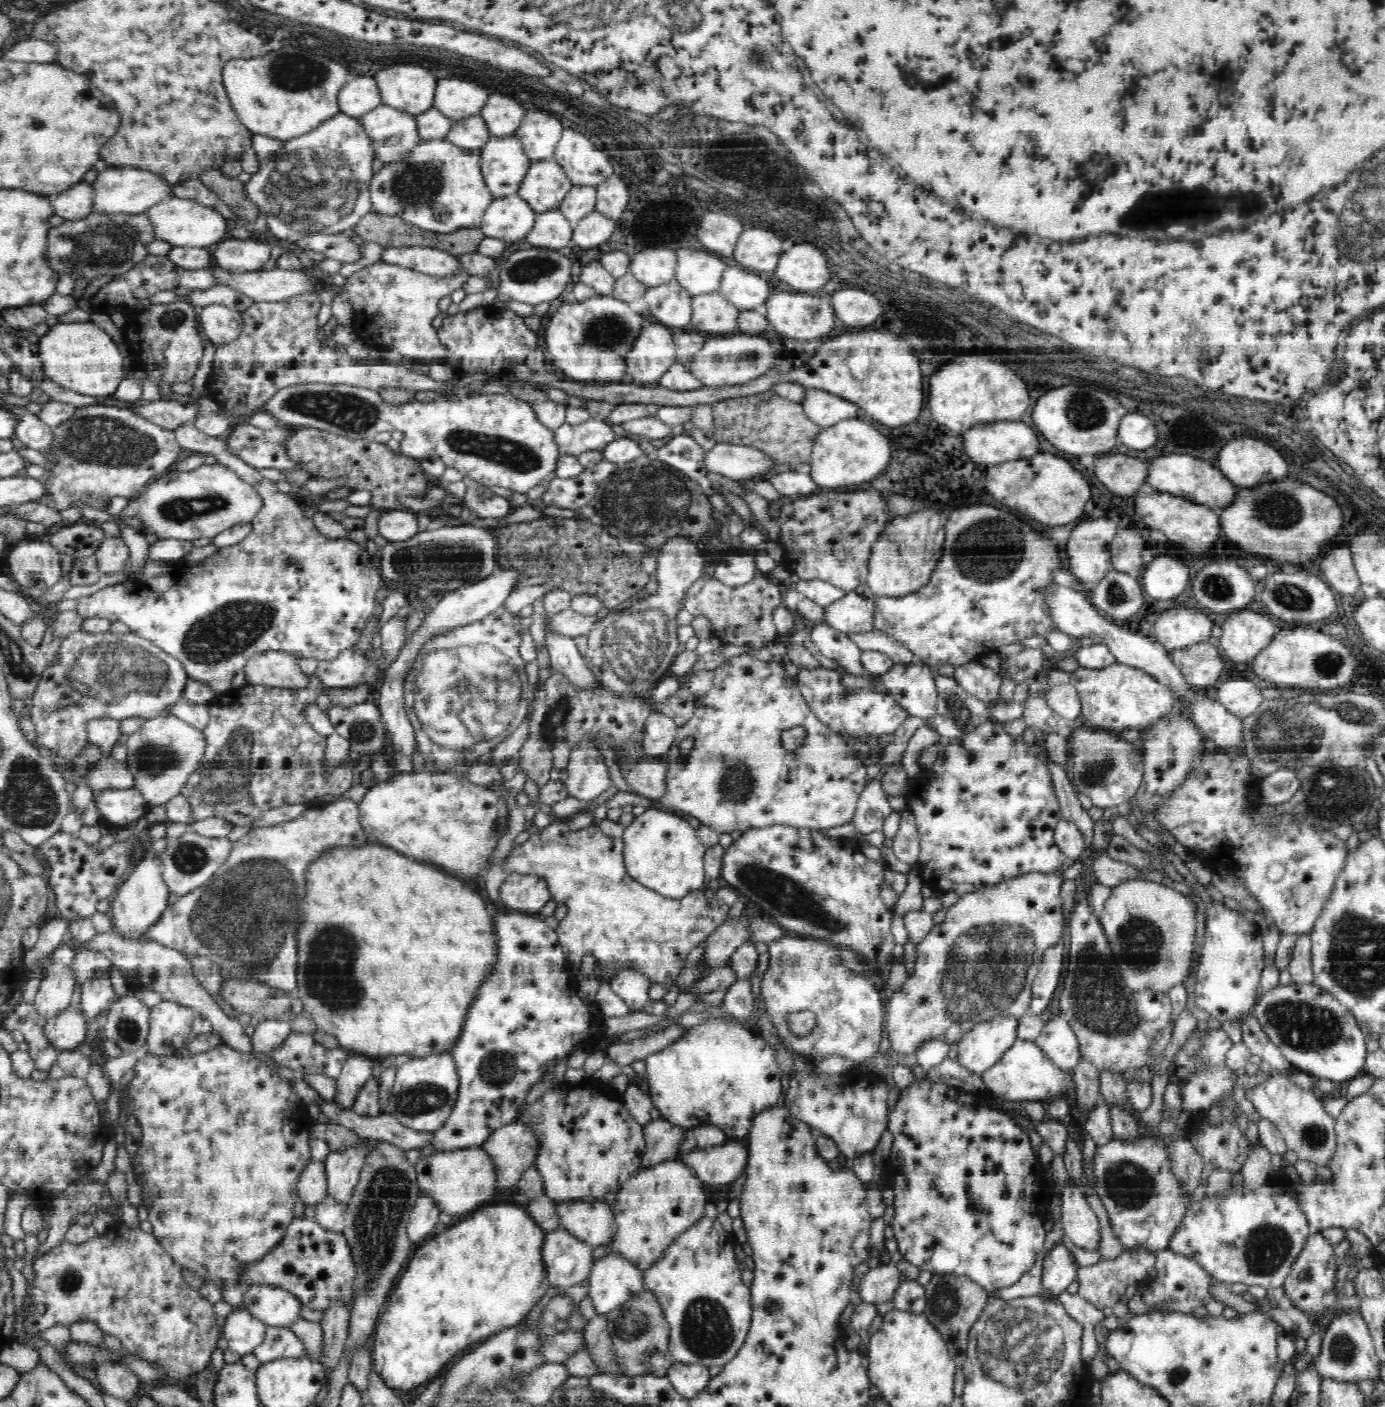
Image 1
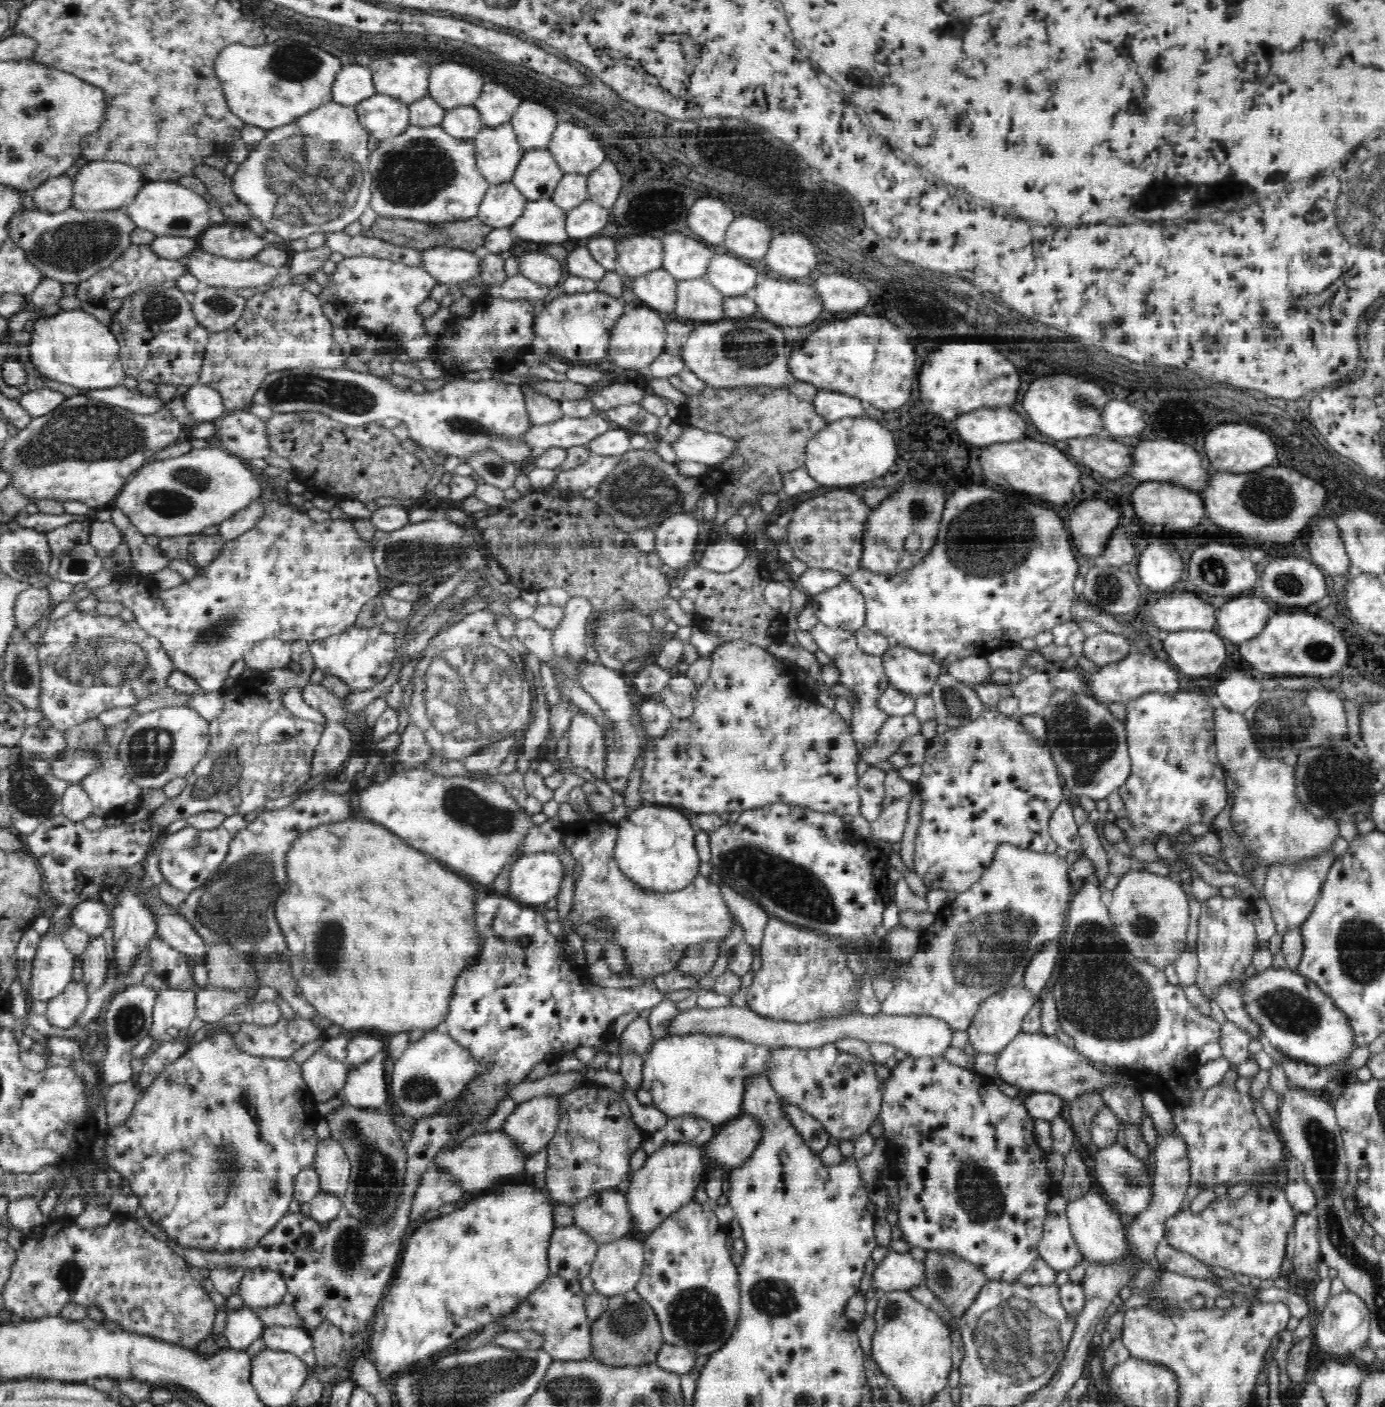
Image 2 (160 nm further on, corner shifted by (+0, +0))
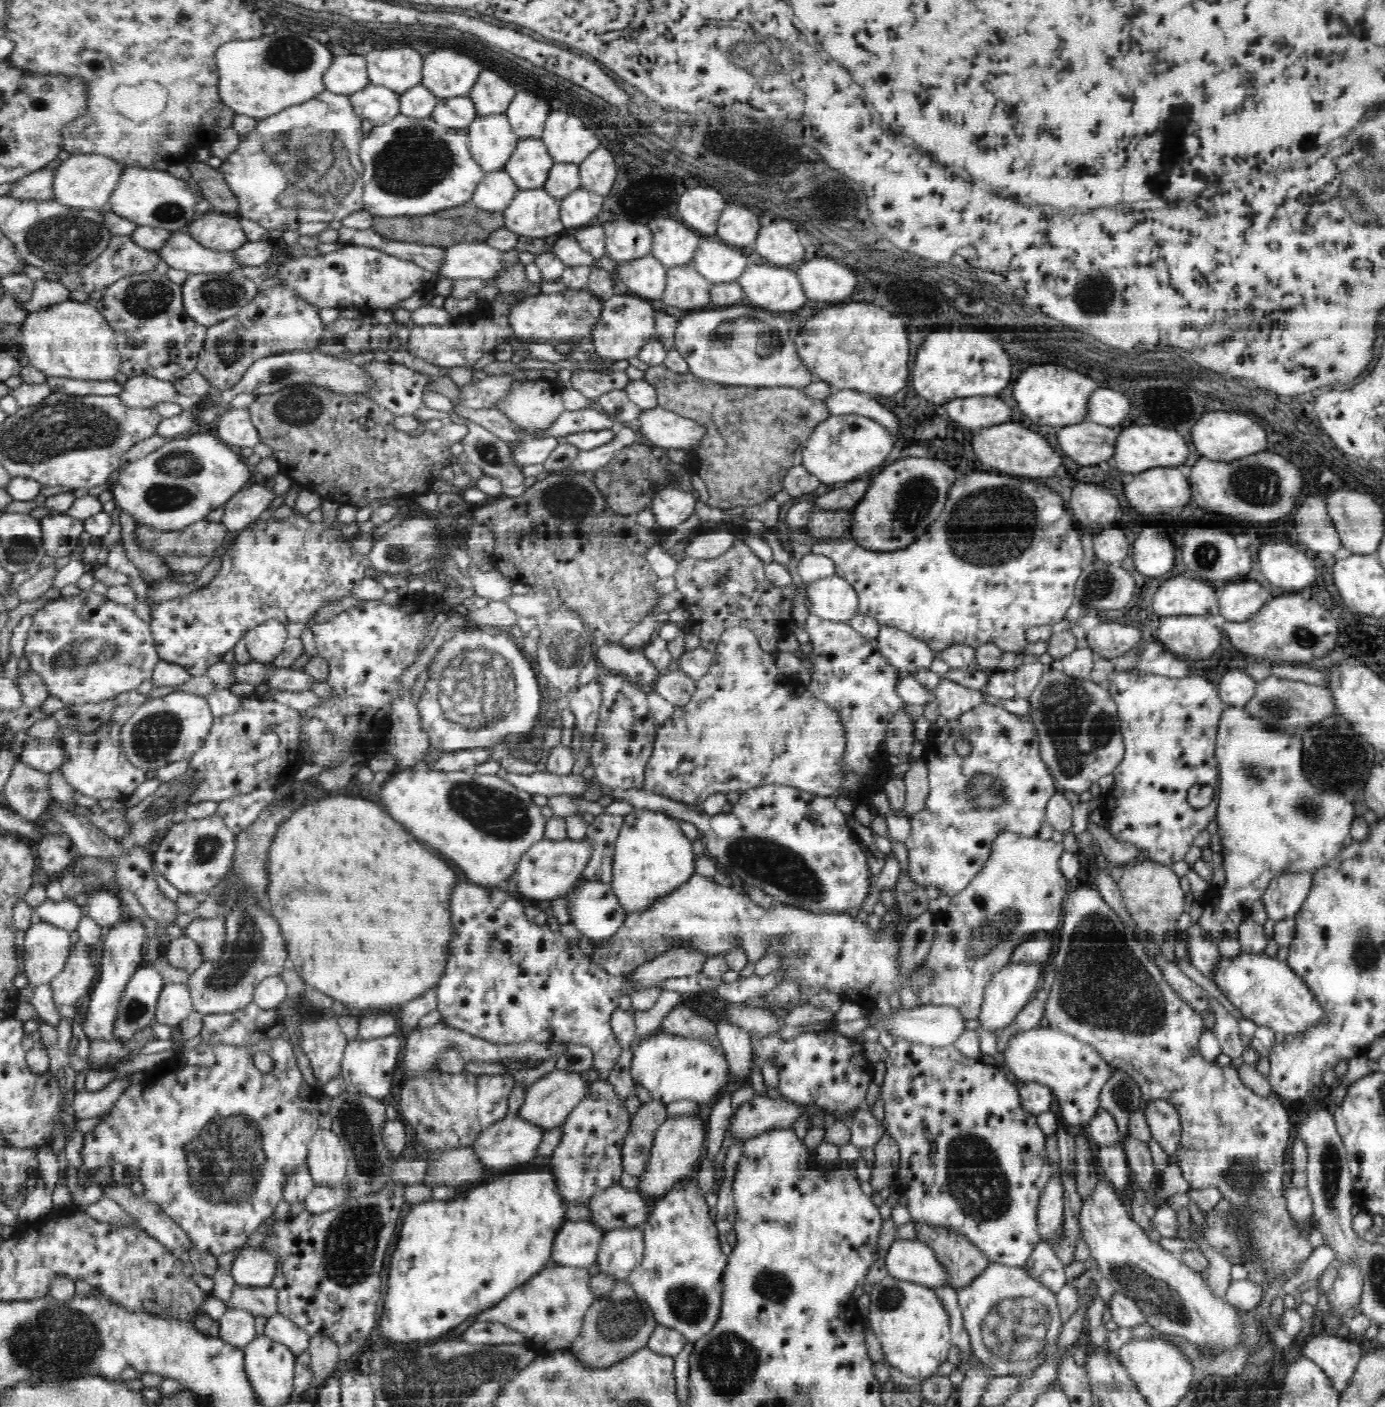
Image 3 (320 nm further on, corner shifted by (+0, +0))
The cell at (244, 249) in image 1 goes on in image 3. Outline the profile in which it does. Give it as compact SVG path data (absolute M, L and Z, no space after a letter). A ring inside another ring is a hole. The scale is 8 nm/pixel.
M213 210L198 213L185 232L202 246L220 252L234 252L248 242L237 215L223 215Z

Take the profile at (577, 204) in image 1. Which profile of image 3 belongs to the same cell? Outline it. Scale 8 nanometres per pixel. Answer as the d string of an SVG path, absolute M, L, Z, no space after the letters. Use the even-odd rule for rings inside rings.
M554 162L549 171L544 189L554 198L564 200L570 192L581 186L579 165L574 163Z

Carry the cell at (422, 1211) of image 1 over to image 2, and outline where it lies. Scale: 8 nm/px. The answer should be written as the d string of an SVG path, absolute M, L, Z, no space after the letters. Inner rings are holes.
M436 1169L426 1172L412 1200L412 1228L421 1223L426 1210L438 1210L445 1204L456 1205L461 1198L460 1187L450 1179L450 1175L444 1175Z

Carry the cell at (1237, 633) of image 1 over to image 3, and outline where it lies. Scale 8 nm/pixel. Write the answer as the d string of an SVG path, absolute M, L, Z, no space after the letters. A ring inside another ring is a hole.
M1245 580L1245 583L1228 583L1224 588L1217 590L1217 599L1219 602L1220 613L1219 618L1224 618L1226 622L1246 622L1254 617L1258 610L1272 598L1274 593L1268 591L1262 582L1256 580Z

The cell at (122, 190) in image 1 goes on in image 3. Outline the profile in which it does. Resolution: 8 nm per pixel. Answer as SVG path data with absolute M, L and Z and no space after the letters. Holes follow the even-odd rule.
M71 155L54 170L54 200L71 208L100 211L106 208L124 165L104 155Z

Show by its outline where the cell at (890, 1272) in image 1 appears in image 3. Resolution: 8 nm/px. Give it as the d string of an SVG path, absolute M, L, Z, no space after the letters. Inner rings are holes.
M894 1239L885 1256L885 1270L892 1279L932 1289L949 1287L949 1277L934 1250L924 1242Z

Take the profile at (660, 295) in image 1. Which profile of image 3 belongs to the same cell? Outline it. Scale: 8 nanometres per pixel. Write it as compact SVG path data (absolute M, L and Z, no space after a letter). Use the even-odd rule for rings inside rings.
M653 254L634 263L618 264L616 272L618 278L635 296L646 300L661 300L663 297L668 269Z

